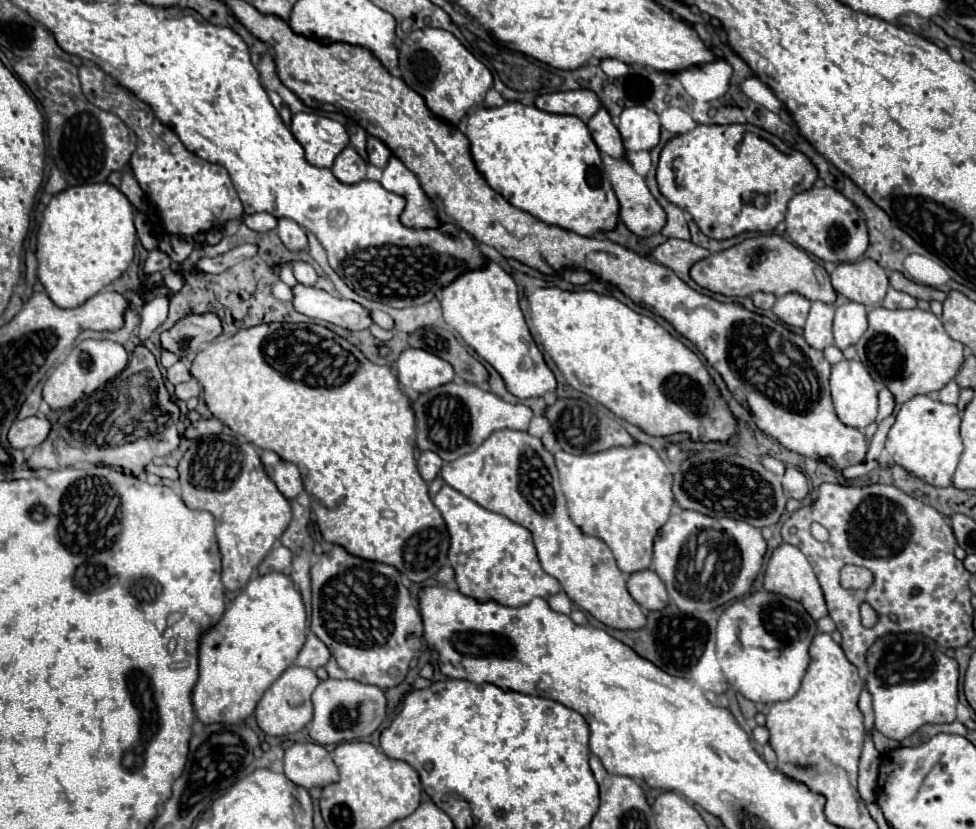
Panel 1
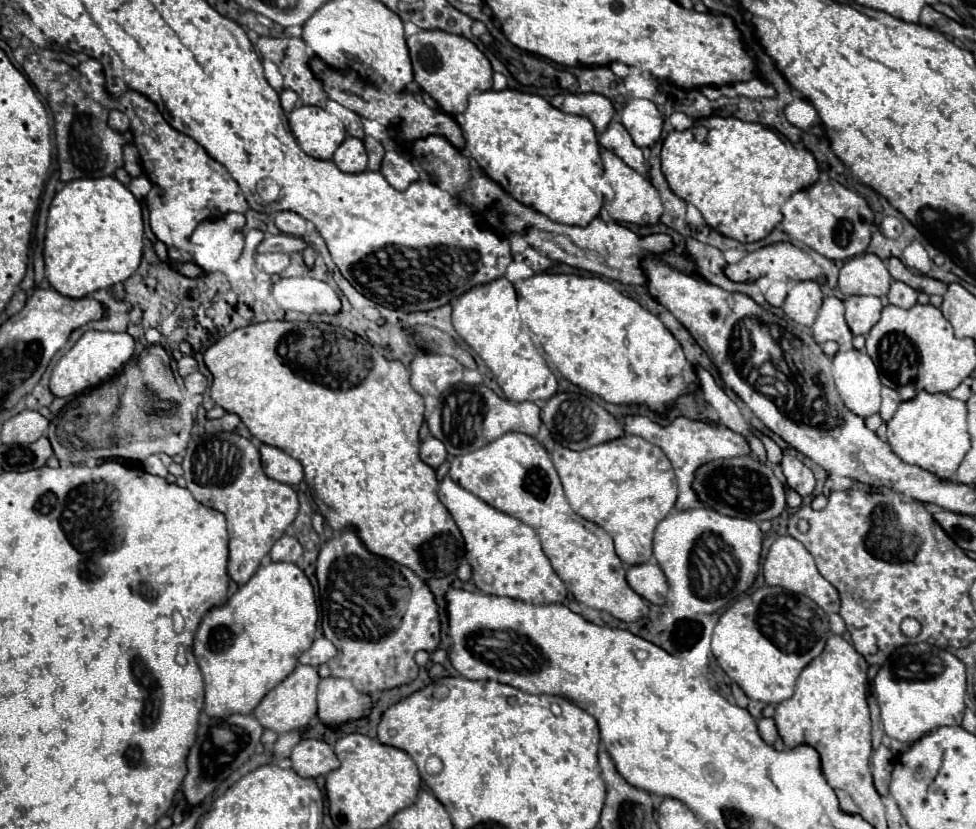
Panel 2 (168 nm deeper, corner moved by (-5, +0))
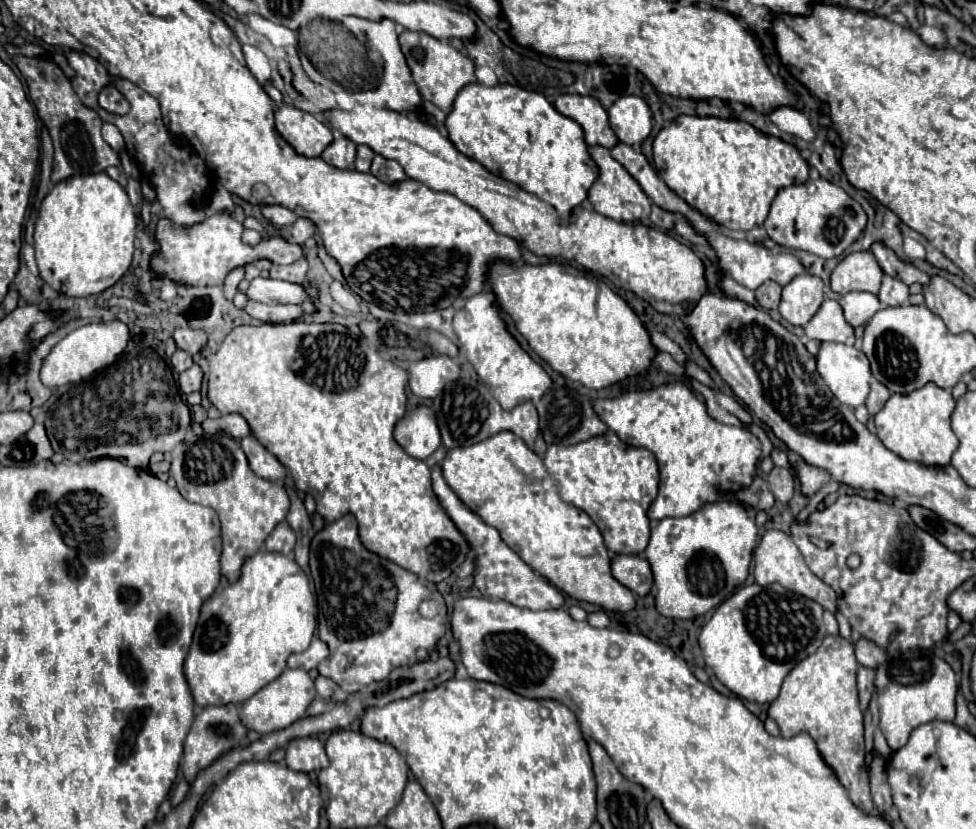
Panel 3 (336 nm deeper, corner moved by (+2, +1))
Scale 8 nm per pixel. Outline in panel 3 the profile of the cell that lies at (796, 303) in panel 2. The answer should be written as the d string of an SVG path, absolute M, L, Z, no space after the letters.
M801 273L783 287L779 313L791 325L803 327L823 303L823 281L815 275Z

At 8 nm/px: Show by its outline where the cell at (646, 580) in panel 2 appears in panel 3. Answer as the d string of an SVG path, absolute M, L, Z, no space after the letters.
M617 555L611 561L611 569L613 577L639 597L645 597L653 587L651 567L641 555Z

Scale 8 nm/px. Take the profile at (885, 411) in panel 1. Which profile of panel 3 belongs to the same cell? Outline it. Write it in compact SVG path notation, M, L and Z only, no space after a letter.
M873 379L871 381L871 393L867 397L867 409L869 409L869 413L871 415L879 413L879 409L883 409L883 405L887 403L889 397L891 397L889 389L883 383L879 383L877 379Z

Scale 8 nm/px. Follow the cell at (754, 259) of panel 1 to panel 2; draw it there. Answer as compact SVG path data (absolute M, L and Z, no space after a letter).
M776 242L748 252L738 264L726 266L726 276L734 278L734 282L754 282L770 270L784 272L790 280L826 282L822 268L792 242Z

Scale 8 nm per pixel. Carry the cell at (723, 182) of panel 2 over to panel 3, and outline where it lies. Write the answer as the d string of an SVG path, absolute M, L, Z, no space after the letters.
M679 115L671 125L663 127L655 135L653 163L657 175L673 193L677 193L683 201L687 201L687 205L703 213L713 223L731 231L749 231L753 227L759 227L765 221L769 205L779 189L795 183L805 183L809 179L809 165L795 145L785 143L773 135L765 135L753 125L739 119Z

